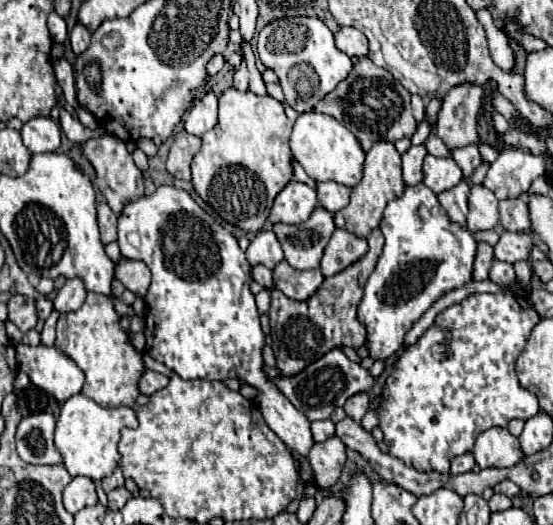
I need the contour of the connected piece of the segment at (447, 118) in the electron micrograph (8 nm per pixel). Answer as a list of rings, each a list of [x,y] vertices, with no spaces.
[[[461,83],[461,87],[451,87],[449,95],[443,99],[439,111],[437,137],[445,141],[449,149],[473,145],[477,137],[477,115],[483,103],[483,85]]]

